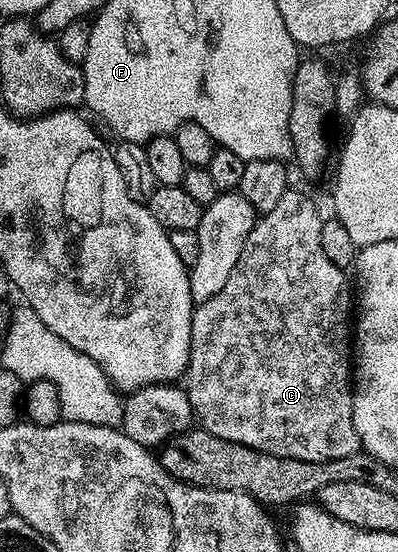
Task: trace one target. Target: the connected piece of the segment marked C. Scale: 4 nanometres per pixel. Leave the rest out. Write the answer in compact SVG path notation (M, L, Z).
M290 188L283 192L283 196L279 196L279 204L275 204L275 208L271 208L271 212L260 215L257 223L253 225L251 236L247 236L247 240L243 244L243 252L239 256L239 260L235 264L235 268L231 268L231 276L227 276L227 284L223 284L223 288L219 288L219 292L215 292L215 296L211 296L211 300L196 303L193 319L191 320L191 352L189 353L189 366L185 369L183 375L183 388L187 392L187 396L191 400L191 408L195 415L196 421L199 423L200 429L211 432L211 436L219 436L219 440L231 440L235 444L246 445L247 448L258 449L259 452L273 453L277 457L291 457L301 461L331 461L339 460L340 457L351 456L359 450L357 441L357 433L355 432L355 424L353 423L353 388L351 385L351 302L349 306L349 286L351 290L351 282L345 279L346 271L342 267L331 264L331 260L327 260L326 254L323 253L323 243L319 241L319 232L323 214L317 211L317 206L304 194L301 190Z

